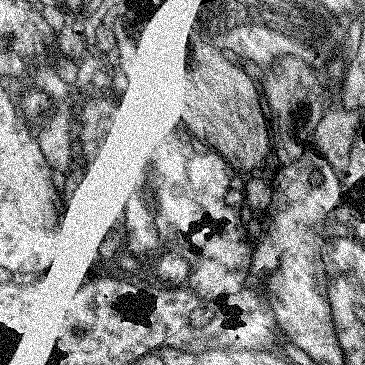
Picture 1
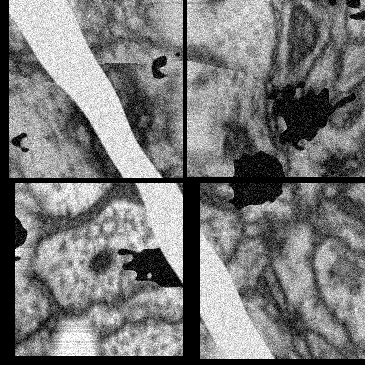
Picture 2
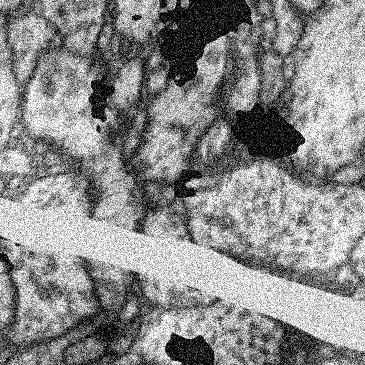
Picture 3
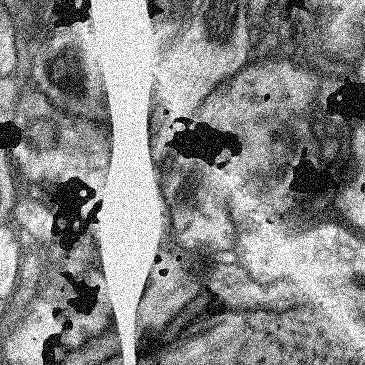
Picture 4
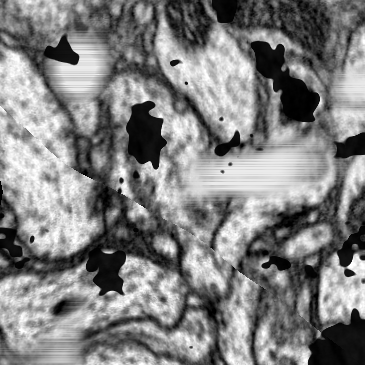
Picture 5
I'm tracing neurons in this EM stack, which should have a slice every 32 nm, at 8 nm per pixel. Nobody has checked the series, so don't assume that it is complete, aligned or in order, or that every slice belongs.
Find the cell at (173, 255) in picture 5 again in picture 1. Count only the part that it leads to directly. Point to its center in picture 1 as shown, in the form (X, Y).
(171, 267)

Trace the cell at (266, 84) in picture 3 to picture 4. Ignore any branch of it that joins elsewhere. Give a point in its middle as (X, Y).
(329, 145)

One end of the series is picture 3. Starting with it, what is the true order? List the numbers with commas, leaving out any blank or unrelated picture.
3, 1, 5, 4, 2

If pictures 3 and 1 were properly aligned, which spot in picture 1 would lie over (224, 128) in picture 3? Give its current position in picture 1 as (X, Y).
(164, 258)

